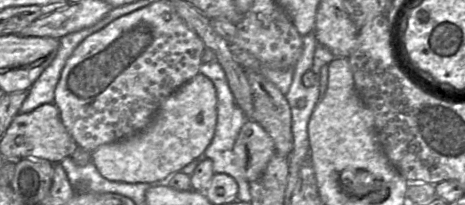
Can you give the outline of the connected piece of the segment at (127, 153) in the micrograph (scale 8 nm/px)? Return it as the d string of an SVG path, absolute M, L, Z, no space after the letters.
M197 73L161 103L143 130L131 137L100 145L92 152L91 162L110 181L165 183L170 176L203 155L214 136L216 122L215 86L207 76Z

